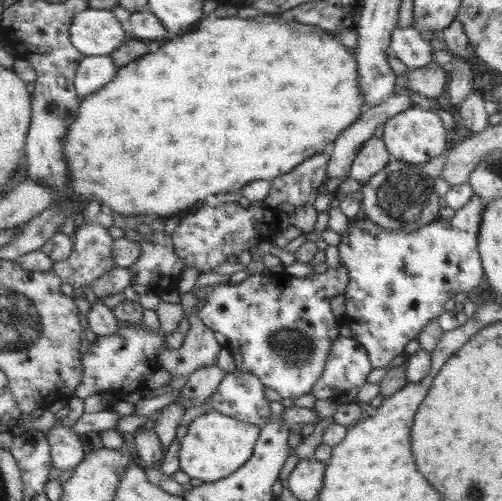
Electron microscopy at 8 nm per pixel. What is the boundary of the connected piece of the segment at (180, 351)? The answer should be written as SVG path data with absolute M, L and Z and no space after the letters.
M194 312L189 321L190 330L180 344L159 353L160 368L170 372L172 380L189 376L202 366L216 365L223 347L215 339L214 330L205 326Z

